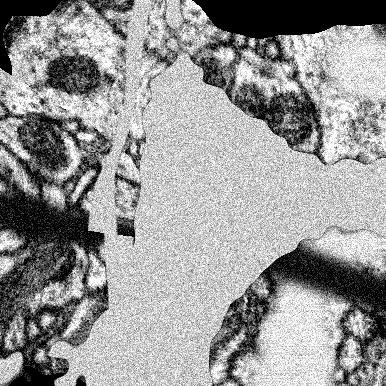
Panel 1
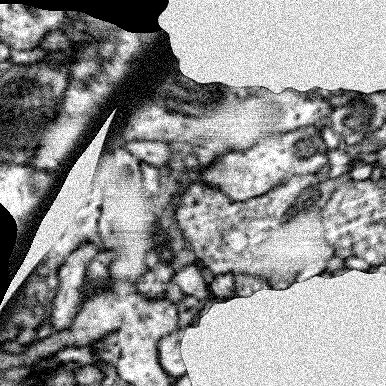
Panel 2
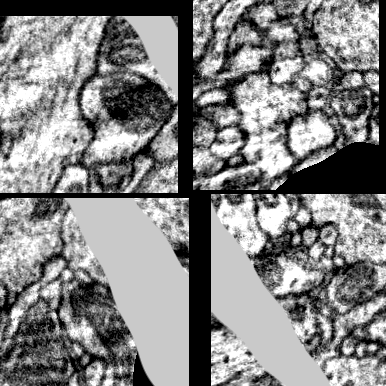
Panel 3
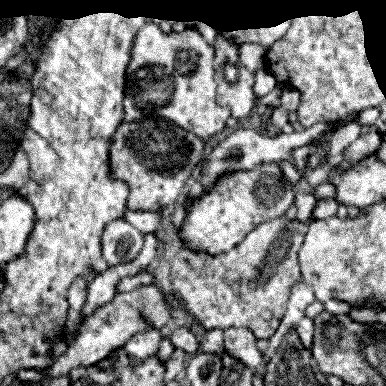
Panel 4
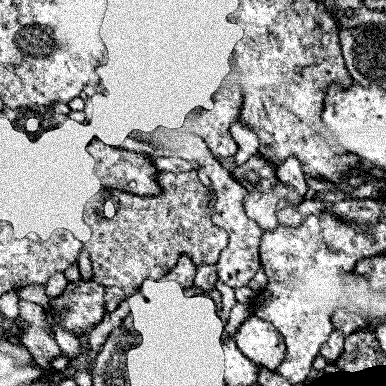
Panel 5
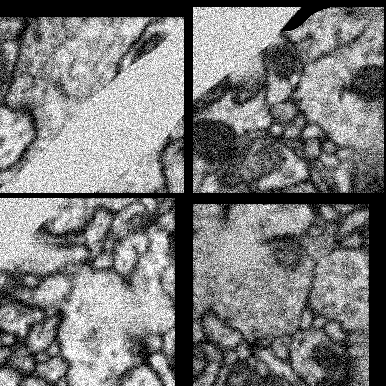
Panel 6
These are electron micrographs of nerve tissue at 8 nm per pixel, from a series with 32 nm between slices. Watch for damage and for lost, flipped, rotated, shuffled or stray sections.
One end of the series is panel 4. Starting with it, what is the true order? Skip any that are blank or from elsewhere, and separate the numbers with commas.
4, 2, 3, 1, 6, 5

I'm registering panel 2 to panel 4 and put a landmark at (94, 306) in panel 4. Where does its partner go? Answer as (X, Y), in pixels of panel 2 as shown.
(90, 287)

